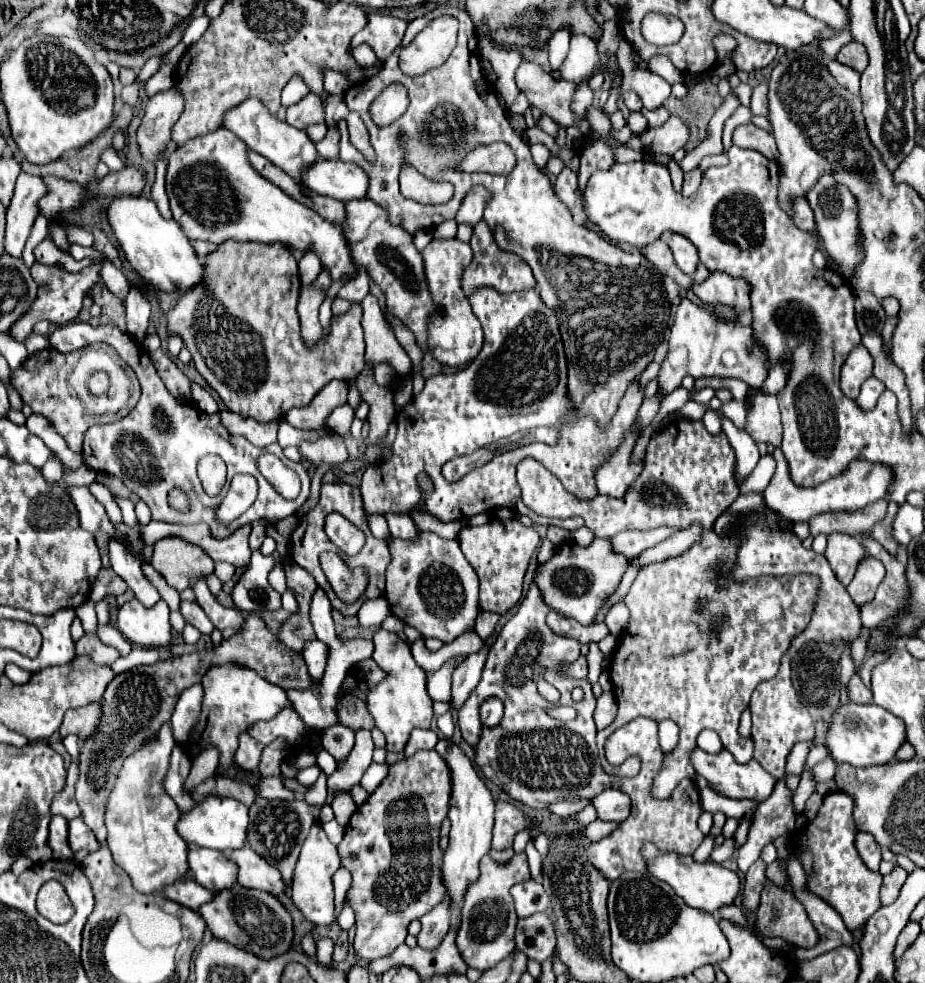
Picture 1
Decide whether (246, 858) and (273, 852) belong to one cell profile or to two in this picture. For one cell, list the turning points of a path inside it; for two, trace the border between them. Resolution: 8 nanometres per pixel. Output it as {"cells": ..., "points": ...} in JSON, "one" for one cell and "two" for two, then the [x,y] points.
{"cells":"two","points":[[246,846],[249,846],[261,857],[264,857],[269,862],[269,865],[275,866],[275,869],[278,869],[281,874],[283,883],[288,888]]}

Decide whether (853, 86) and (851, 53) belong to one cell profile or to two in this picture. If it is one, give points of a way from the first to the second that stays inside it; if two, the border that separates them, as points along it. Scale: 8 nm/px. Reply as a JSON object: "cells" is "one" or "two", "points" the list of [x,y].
{"cells":"two","points":[[834,59],[843,65],[852,67],[860,74]]}

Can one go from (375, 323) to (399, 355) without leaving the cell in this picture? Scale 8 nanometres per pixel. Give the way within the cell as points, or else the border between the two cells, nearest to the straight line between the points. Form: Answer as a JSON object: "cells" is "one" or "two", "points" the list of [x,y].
{"cells":"one","points":[[385,339]]}

